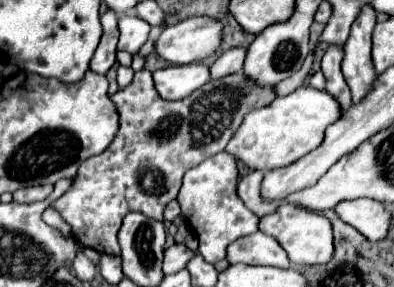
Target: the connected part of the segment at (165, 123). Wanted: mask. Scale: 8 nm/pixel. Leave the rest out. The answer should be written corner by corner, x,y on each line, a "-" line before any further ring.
142,69
134,73
134,79
128,87
122,87
112,95
112,103
116,105
118,123
120,123
114,141
108,145
106,151
86,159
80,165
78,175
72,181
72,187
60,199
56,199
54,207
62,213
66,223
72,227
72,237
78,239
82,245
92,247
98,253
120,255
120,245
116,235
124,215
130,211
140,211
146,217
164,221
162,211
172,199
176,199
184,173
196,167
198,163
202,163
204,159
224,151
232,135
238,131
240,121
244,121
244,115
268,105
274,97
276,97
274,89
256,87
244,77
244,73
238,73
218,81
208,81
204,87
196,89
186,99
166,101
156,93
152,83
152,73

